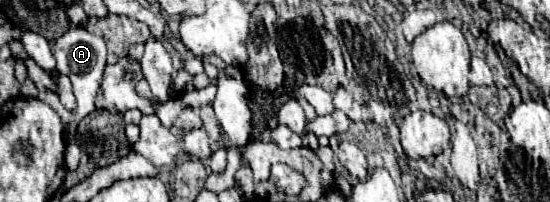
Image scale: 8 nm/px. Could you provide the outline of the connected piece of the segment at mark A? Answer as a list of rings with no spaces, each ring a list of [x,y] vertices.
[[[72,27],[68,33],[64,33],[52,45],[52,53],[56,57],[56,69],[70,77],[72,87],[74,87],[74,95],[76,95],[76,101],[78,101],[72,127],[72,135],[75,136],[80,119],[84,119],[86,115],[90,115],[94,111],[94,97],[96,97],[96,91],[100,87],[100,81],[102,81],[104,67],[106,67],[106,45],[98,35],[92,35],[82,27]]]

